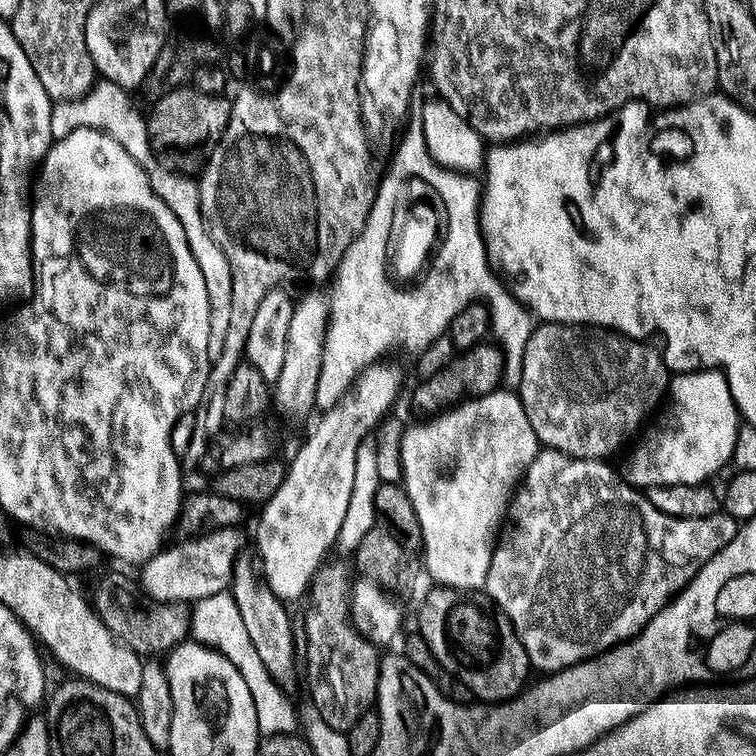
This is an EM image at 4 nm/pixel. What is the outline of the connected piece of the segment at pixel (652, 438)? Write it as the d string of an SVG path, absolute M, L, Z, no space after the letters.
M697 370L675 373L669 379L666 399L663 401L662 411L656 418L656 425L643 429L642 435L635 441L636 449L628 456L626 479L629 484L641 490L650 489L655 484L703 484L711 481L710 478L715 472L729 467L742 427L742 417L736 410L736 403L730 394L730 386L723 372Z

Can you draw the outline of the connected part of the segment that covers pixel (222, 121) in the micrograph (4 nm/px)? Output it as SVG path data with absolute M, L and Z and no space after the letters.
M191 86L171 88L163 95L157 95L152 113L149 111L146 116L152 151L177 172L199 173L226 130L226 122L232 113L232 100L226 97L224 94L203 93Z

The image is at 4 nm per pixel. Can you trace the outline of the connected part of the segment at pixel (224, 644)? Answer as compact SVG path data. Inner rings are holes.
M225 590L210 598L195 601L192 608L191 639L197 643L206 645L220 652L246 681L250 689L251 697L254 698L255 713L258 717L258 726L261 735L291 735L297 731L300 724L297 707L289 702L283 693L283 687L266 670L265 663L254 649L250 640L250 634L243 625L242 614L238 611L237 603L234 602L231 591Z

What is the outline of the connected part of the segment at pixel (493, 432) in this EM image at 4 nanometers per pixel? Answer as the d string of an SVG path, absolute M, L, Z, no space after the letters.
M497 390L485 396L474 396L439 413L424 418L421 424L408 428L400 440L402 483L414 502L414 514L422 526L422 564L437 585L446 588L483 589L490 570L494 541L503 525L514 489L524 478L542 445L526 418L519 395L512 390Z

